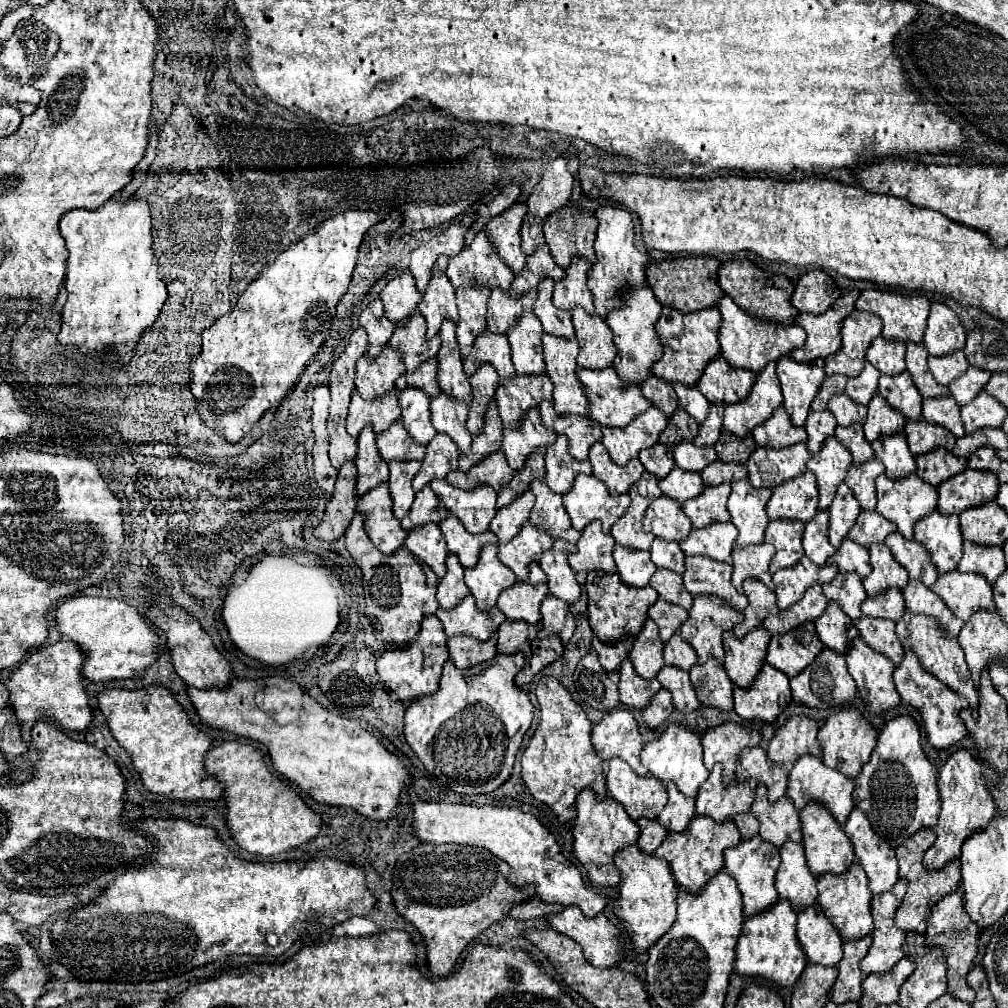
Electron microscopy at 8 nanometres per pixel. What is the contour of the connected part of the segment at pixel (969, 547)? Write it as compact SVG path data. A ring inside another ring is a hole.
M964 540L964 556L958 564L960 572L976 572L982 574L990 584L996 582L996 578L1006 570L1004 552L1000 546L984 546L974 544L970 540Z

